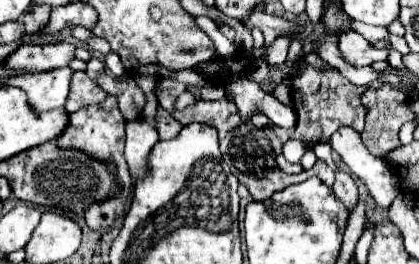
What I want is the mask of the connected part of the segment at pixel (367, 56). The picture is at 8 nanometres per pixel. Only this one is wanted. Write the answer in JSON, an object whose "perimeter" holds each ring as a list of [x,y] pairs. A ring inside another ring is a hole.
{"perimeter":[[[351,30],[347,34],[341,34],[339,48],[345,60],[353,66],[371,66],[373,62],[389,60],[389,50],[373,48],[361,34],[351,32]]]}

